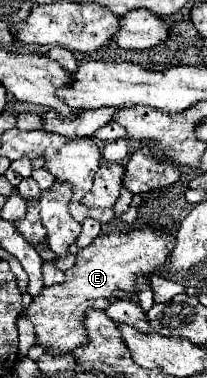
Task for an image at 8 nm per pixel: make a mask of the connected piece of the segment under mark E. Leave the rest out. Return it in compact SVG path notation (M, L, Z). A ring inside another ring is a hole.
M152 228L98 234L88 248L78 252L76 264L66 272L66 280L62 284L44 288L26 308L24 318L34 324L36 346L46 346L46 352L68 354L76 346L86 344L86 308L92 306L96 310L106 310L110 302L120 298L120 292L138 292L138 286L134 282L136 274L142 272L148 278L150 274L154 274L154 270L160 270L172 248L174 236Z

